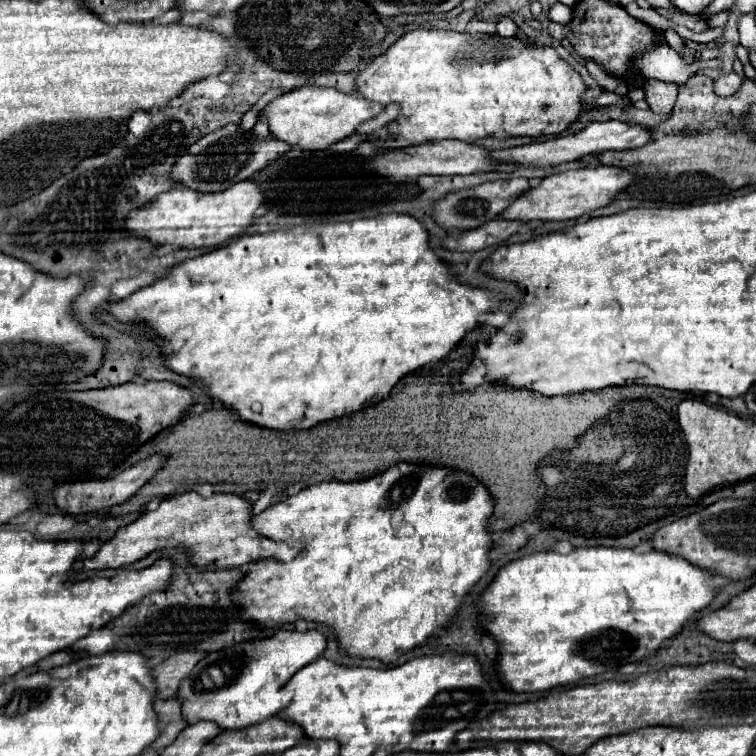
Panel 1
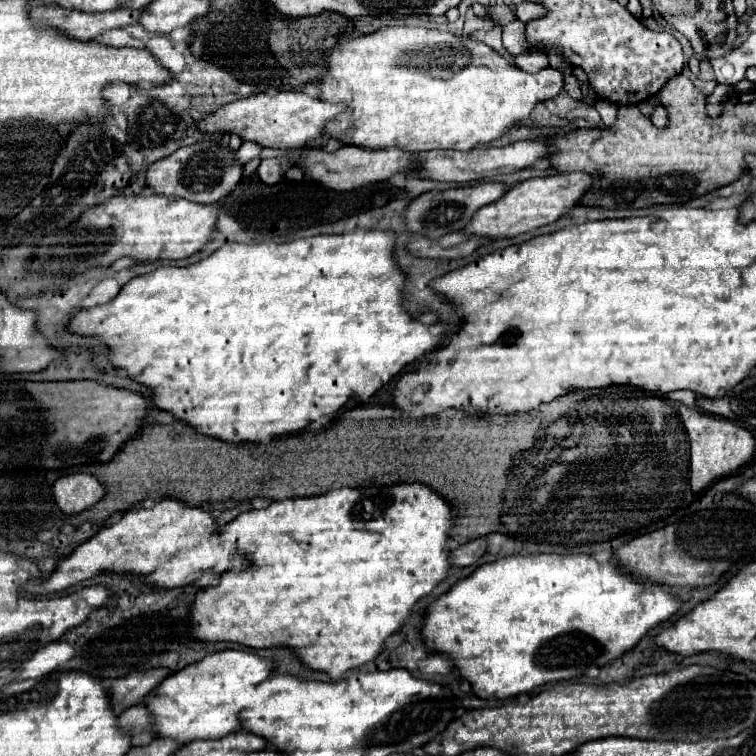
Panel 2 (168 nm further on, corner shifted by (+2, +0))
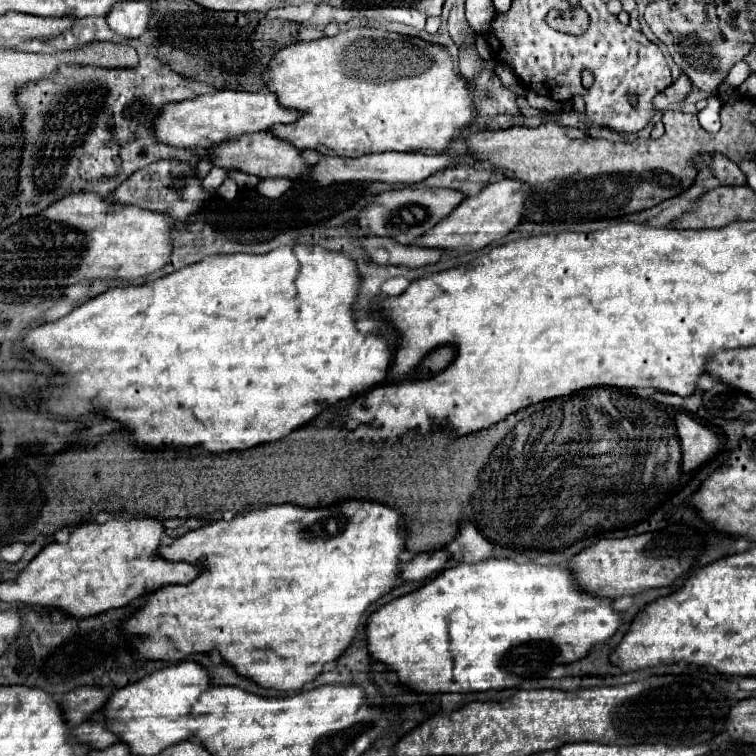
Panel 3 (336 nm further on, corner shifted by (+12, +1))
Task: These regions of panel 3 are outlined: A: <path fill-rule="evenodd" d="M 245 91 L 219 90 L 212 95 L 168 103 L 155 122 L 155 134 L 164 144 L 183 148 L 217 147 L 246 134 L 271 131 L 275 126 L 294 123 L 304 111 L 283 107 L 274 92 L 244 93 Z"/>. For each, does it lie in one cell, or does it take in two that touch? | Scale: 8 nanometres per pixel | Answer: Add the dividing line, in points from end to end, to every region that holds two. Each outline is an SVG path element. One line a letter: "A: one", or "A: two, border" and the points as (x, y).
A: one

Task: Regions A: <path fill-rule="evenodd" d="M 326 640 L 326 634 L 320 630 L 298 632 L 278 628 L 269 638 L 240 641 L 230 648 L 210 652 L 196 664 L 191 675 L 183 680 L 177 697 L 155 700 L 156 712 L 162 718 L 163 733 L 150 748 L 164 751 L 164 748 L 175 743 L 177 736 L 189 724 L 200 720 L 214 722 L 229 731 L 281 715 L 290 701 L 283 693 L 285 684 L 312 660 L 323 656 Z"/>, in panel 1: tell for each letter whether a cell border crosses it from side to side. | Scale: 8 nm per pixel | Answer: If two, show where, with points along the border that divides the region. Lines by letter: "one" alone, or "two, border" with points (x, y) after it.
A: two, border (176, 698), (181, 702), (182, 712), (188, 724)

